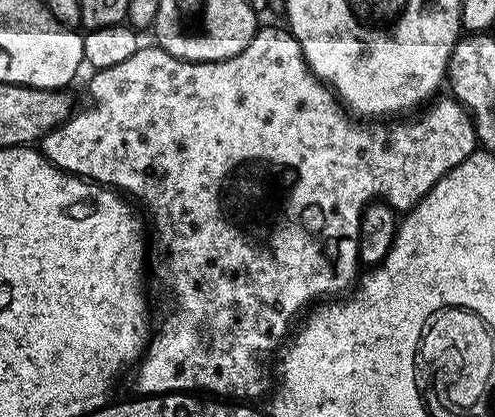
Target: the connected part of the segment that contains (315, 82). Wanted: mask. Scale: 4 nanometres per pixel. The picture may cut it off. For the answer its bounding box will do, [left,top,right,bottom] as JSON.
[40,25,479,400]

